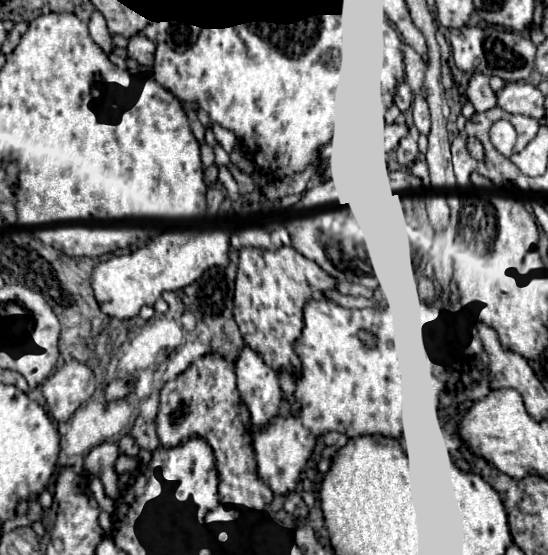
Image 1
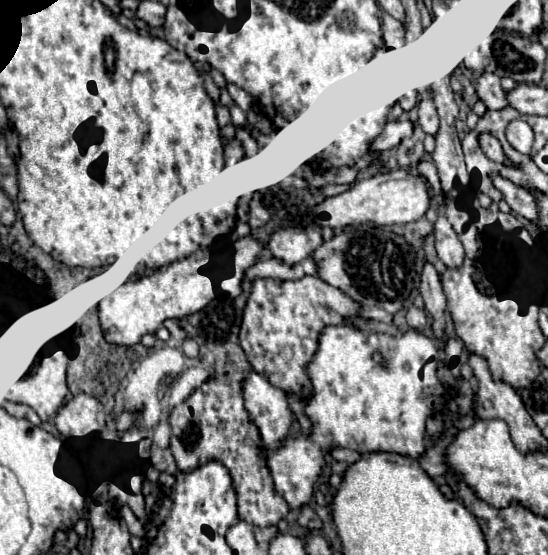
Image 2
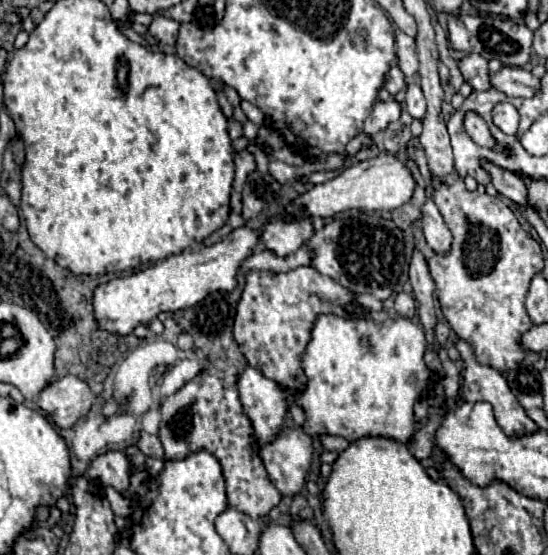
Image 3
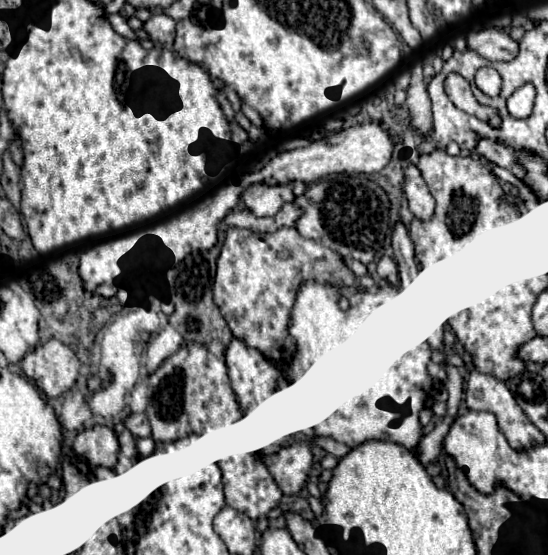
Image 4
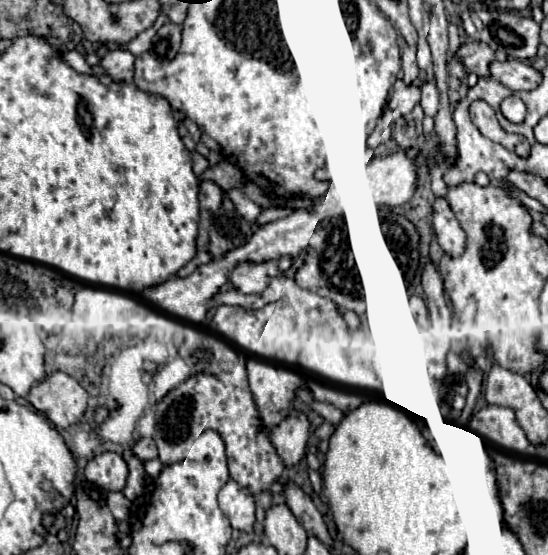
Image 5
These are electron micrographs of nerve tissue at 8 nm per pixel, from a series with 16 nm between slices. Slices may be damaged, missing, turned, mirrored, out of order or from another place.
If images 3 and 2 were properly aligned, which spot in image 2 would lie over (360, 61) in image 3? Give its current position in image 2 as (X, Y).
(346, 44)

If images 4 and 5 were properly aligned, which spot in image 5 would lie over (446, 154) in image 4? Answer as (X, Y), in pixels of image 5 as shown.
(475, 184)

